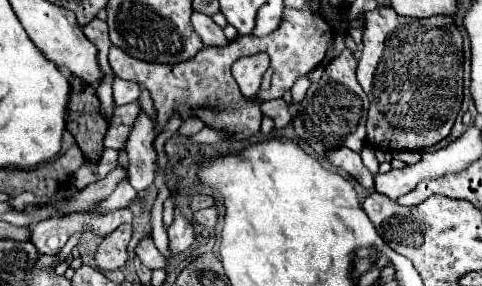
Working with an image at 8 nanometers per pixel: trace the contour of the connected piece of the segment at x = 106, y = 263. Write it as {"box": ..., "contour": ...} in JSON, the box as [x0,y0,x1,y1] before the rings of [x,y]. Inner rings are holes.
{"box":[96,224,132,270],"contour":[[[122,224],[112,234],[108,234],[96,252],[96,264],[100,268],[110,268],[110,270],[124,266],[128,262],[128,252],[126,252],[128,236],[132,236],[130,224]]]}

